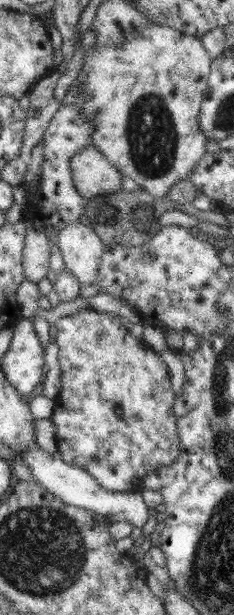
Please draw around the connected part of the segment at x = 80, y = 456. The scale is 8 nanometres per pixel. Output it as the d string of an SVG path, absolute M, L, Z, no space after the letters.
M93 308L81 309L81 311L58 318L55 321L55 342L58 344L58 361L61 370L61 390L56 398L51 402L49 419L53 422L56 429L56 440L58 441L58 453L61 454L61 460L66 464L83 468L90 472L90 476L107 491L110 492L128 492L135 485L141 484L142 479L149 475L151 471L156 471L159 467L170 466L178 459L178 433L176 430L176 418L174 416L175 393L171 389L171 379L169 377L169 368L163 361L159 353L155 352L151 347L147 347L142 339L136 339L128 332L119 316L114 313L99 312Z

